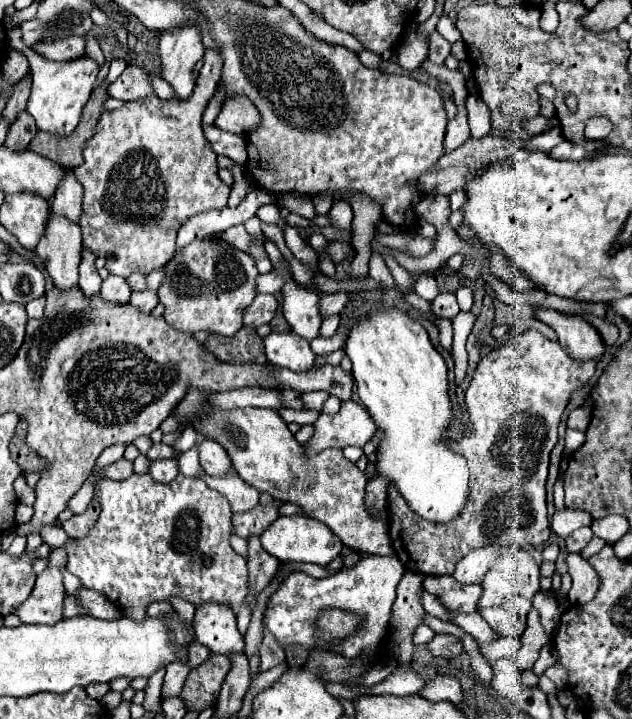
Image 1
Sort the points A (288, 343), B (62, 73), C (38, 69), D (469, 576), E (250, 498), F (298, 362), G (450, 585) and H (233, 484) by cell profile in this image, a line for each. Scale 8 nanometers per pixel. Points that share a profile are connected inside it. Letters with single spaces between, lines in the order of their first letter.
A F
B C
D
E H
G

